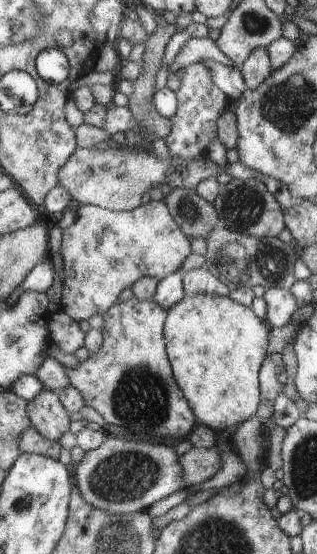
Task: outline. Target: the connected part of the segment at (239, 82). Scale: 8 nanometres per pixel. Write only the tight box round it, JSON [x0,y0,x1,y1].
[204,59,248,104]

